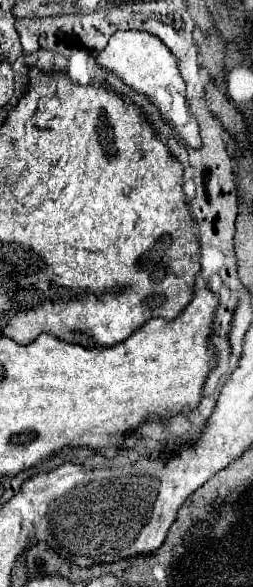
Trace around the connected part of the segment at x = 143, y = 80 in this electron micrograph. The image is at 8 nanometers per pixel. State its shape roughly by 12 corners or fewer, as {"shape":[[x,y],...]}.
{"shape":[[116,31],[100,67],[146,95],[188,147],[198,123],[170,49],[144,31]]}

